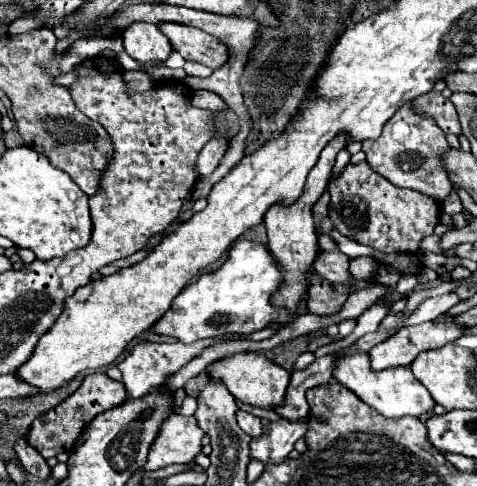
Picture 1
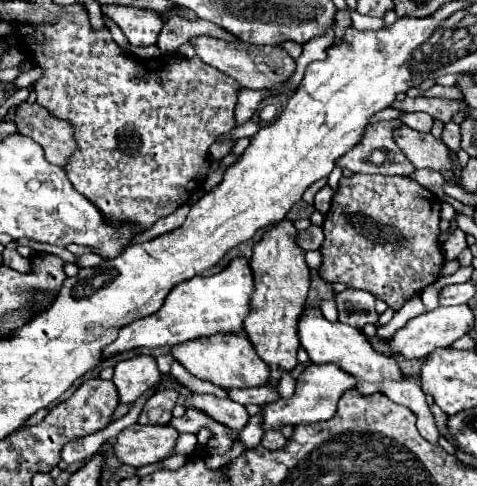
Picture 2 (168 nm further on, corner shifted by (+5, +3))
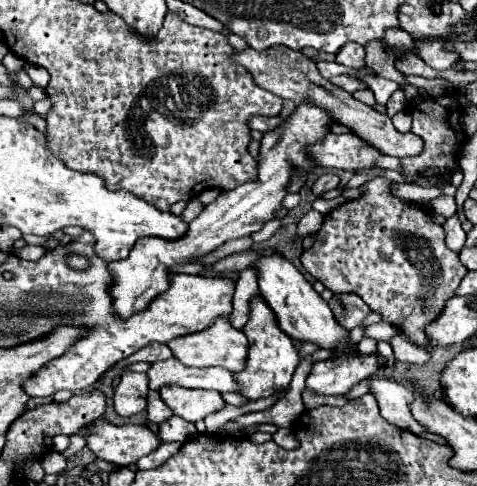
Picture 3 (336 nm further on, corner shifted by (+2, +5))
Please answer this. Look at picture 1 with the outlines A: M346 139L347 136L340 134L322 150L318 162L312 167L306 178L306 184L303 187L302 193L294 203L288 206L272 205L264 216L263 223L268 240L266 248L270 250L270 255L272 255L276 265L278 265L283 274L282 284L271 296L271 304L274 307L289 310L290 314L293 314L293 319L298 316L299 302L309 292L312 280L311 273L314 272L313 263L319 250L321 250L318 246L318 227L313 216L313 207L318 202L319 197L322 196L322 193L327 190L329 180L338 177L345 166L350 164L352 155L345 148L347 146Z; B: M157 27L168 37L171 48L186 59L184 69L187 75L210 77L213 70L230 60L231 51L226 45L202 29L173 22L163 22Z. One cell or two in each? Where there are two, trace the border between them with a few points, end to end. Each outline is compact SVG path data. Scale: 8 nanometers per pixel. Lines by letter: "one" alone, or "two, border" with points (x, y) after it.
A: two, border (344, 147), (335, 156), (329, 171), (331, 178)
B: two, border (186, 60), (193, 60), (213, 69)

